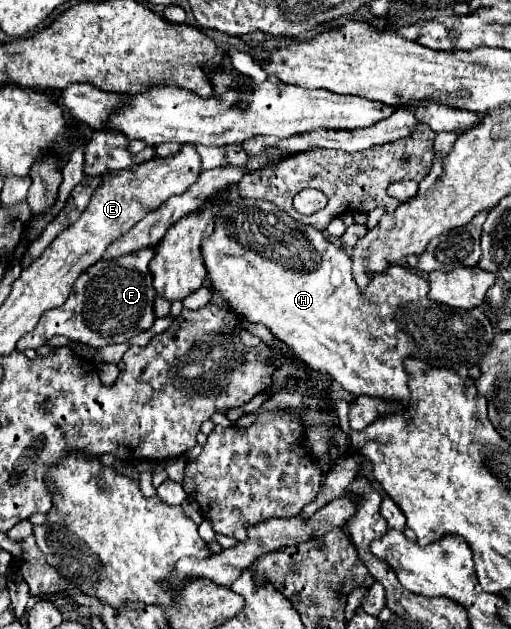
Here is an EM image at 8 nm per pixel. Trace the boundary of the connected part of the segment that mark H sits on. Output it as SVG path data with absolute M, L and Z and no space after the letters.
M236 193L222 205L214 233L202 241L212 289L232 305L246 321L266 325L276 339L286 343L306 365L326 371L336 383L354 395L368 395L384 401L406 403L410 399L404 361L414 357L434 367L454 369L468 375L470 367L480 365L492 341L494 327L480 307L450 309L428 299L428 281L404 265L392 265L386 273L372 275L364 293L356 287L350 273L350 255L334 245L314 227L300 225L276 205L260 199L242 199Z

